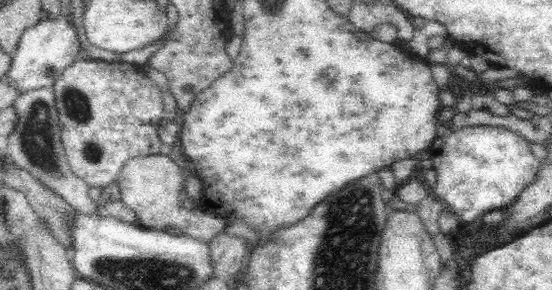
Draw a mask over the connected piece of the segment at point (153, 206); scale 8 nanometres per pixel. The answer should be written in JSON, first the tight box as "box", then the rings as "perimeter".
{"box":[116,153,224,244],"perimeter":[[[166,153],[130,158],[118,173],[116,181],[121,192],[121,201],[130,207],[137,217],[137,225],[145,229],[165,231],[176,228],[180,234],[186,234],[203,244],[209,244],[220,230],[224,229],[222,221],[214,221],[214,215],[204,210],[191,210],[181,206],[180,192],[184,190],[184,180],[194,176],[189,169],[180,167]]]}

